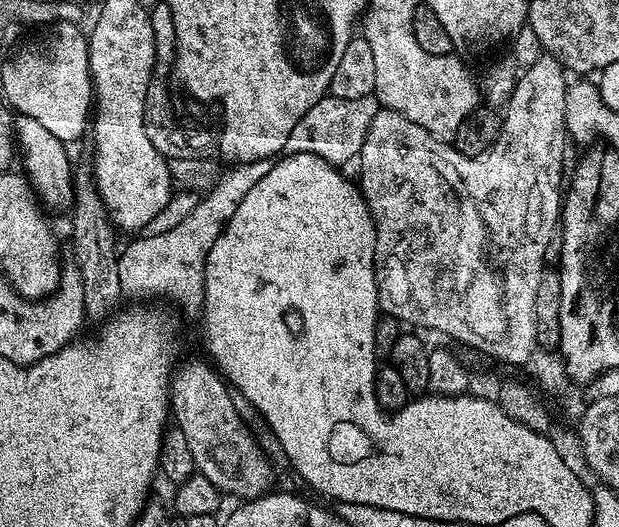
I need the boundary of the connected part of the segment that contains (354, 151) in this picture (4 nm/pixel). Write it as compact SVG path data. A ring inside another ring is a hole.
M326 94L322 100L315 102L299 122L295 122L295 130L291 130L291 138L285 147L286 153L302 152L315 154L328 164L342 166L349 159L360 157L361 147L367 138L367 130L371 130L371 122L375 122L375 114L379 110L376 95L363 98L347 98L340 100Z

